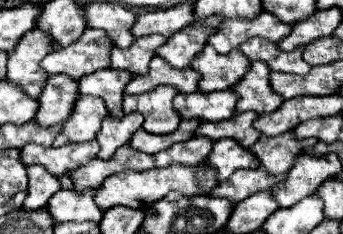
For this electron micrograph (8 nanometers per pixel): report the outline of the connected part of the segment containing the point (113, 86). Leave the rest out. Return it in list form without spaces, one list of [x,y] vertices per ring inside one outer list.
[[[100,69],[90,75],[84,75],[78,81],[82,95],[100,97],[106,103],[106,109],[112,117],[122,117],[122,95],[126,83],[132,79],[132,73],[122,69]]]

